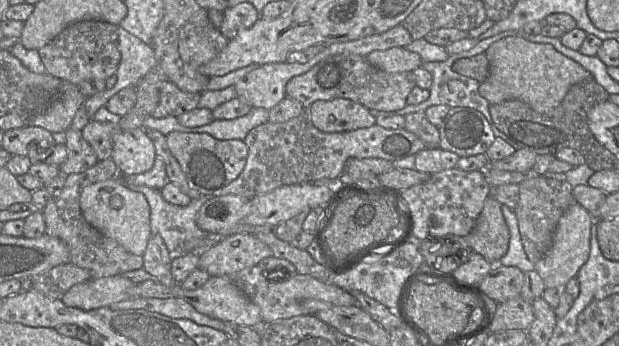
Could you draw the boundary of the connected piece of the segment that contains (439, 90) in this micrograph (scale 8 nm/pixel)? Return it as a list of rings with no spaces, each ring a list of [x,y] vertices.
[[[508,30],[501,33],[498,33],[492,37],[483,39],[479,41],[473,48],[463,51],[460,53],[455,53],[449,55],[449,57],[445,61],[437,61],[437,62],[426,62],[422,64],[422,68],[424,68],[426,71],[430,72],[433,78],[432,86],[430,87],[430,96],[427,100],[424,102],[417,104],[417,105],[406,105],[404,108],[397,110],[397,111],[391,111],[392,115],[402,115],[406,116],[410,113],[415,112],[425,112],[427,108],[433,106],[433,105],[448,105],[449,107],[468,107],[475,109],[482,113],[488,124],[490,125],[490,128],[494,134],[495,137],[499,137],[503,139],[505,142],[510,144],[515,150],[520,149],[519,146],[511,140],[509,137],[507,137],[504,133],[498,130],[496,125],[494,124],[491,114],[489,111],[490,103],[479,94],[479,86],[480,83],[476,81],[475,79],[466,77],[464,75],[456,73],[452,69],[452,65],[459,59],[472,57],[474,55],[478,55],[481,53],[484,53],[487,51],[487,49],[496,41],[503,39],[508,36],[520,36],[516,30]]]

